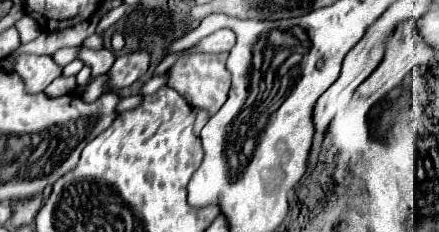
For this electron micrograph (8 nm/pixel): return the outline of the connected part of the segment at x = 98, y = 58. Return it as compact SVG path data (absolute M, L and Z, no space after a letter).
M81 48L81 50L77 52L77 58L79 58L83 64L91 66L91 70L93 70L91 76L93 76L93 78L97 78L97 76L101 76L101 74L107 74L109 68L111 68L113 62L115 62L113 52L107 50L107 48L103 48L103 50Z

